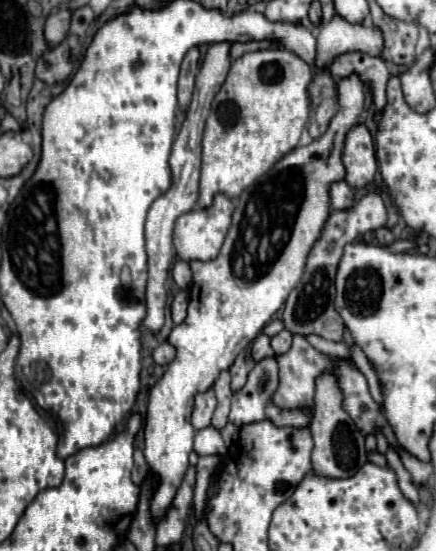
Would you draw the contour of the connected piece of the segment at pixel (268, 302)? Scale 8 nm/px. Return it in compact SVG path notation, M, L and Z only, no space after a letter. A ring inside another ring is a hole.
M357 75L337 83L339 111L331 119L331 127L307 147L289 151L263 177L249 185L235 201L233 225L223 247L213 261L193 261L193 285L189 289L189 311L181 325L175 325L169 343L177 355L169 363L165 375L149 393L145 417L145 459L151 473L161 477L151 497L151 513L161 519L171 507L175 491L189 467L195 429L191 425L193 397L207 391L219 373L229 369L235 357L261 333L263 325L287 301L299 283L307 253L311 251L319 231L329 215L329 185L345 177L339 151L347 131L359 123L363 111L365 85ZM325 191L325 195L323 195Z

